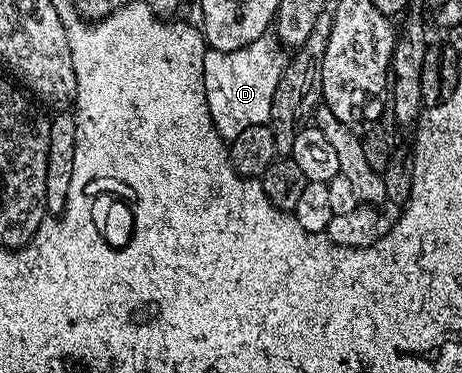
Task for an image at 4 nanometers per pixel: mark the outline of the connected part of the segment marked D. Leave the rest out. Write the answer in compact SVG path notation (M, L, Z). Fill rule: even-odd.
M271 34L253 40L251 44L244 45L235 52L206 49L203 62L204 92L207 96L208 111L211 112L212 122L222 138L232 140L250 126L269 123L271 102L287 61L286 53L285 55L283 53L285 52L280 42Z

